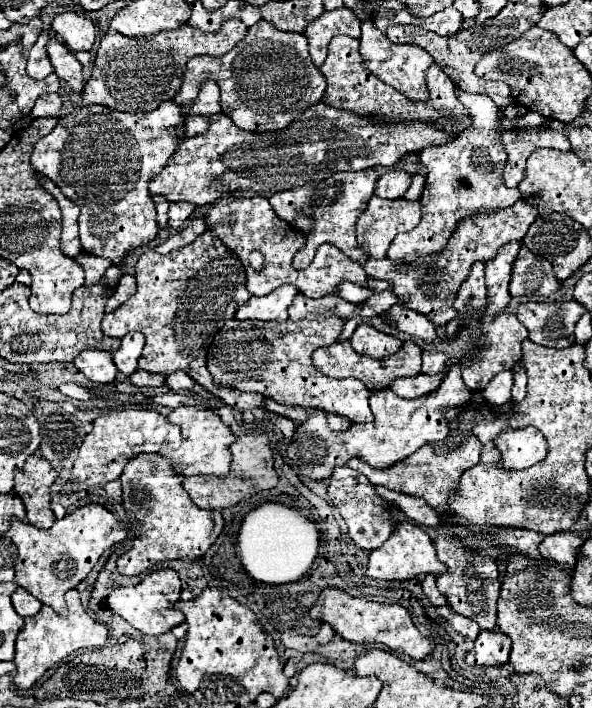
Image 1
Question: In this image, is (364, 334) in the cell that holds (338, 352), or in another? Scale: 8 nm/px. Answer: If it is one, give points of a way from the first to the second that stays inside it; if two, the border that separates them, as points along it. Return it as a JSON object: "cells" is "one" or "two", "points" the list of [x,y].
{"cells":"two","points":[[349,340],[351,347],[357,353],[362,353],[375,359],[385,358],[387,355],[400,351],[404,343]]}

